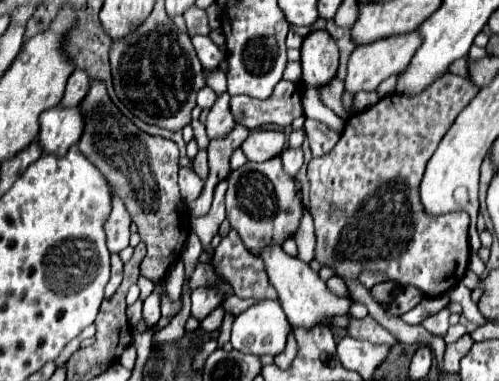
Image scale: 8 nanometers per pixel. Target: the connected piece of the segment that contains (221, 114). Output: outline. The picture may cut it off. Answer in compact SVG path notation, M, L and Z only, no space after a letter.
M222 93L218 95L212 109L208 111L206 131L208 131L208 137L214 139L214 137L222 137L222 133L228 133L228 129L232 127L234 127L234 117L230 111L230 95Z

